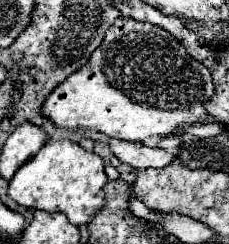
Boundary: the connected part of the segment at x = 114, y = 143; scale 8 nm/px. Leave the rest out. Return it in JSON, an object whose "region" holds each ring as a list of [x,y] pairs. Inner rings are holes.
{"region":[[[109,140],[111,152],[125,164],[133,166],[135,170],[145,170],[145,168],[165,168],[173,162],[173,154],[163,150],[163,148],[149,148],[143,144],[135,142],[125,142],[125,140]]]}

